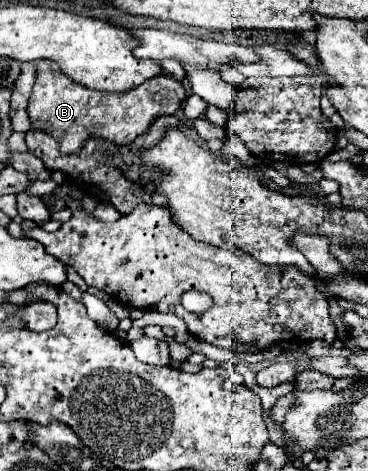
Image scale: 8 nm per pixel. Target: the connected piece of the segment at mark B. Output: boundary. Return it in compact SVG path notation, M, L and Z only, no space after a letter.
M38 61L28 115L32 125L58 139L62 153L74 153L84 147L88 137L100 137L116 145L130 145L136 137L148 131L158 115L174 115L180 109L182 99L186 99L182 83L168 75L148 79L128 93L106 93L74 83L52 61Z

